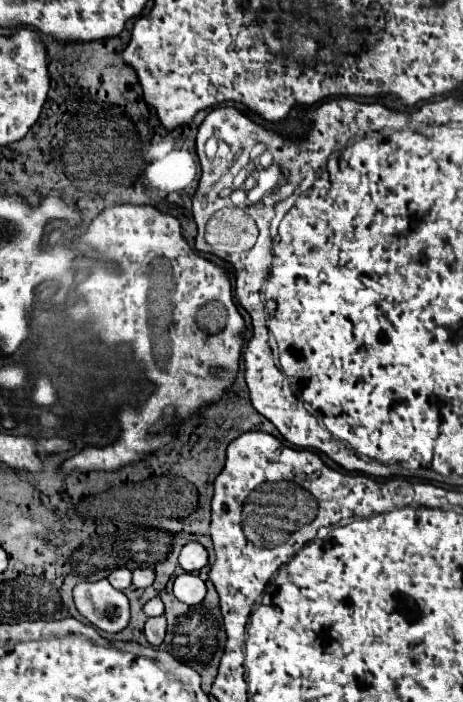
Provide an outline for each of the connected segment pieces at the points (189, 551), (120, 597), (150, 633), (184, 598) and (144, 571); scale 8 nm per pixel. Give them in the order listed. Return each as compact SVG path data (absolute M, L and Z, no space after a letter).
M188 542L180 552L180 566L186 572L198 572L208 564L208 552L198 542Z
M104 578L98 582L80 582L74 588L78 612L94 626L108 634L122 632L130 622L130 604L124 592L112 588Z
M164 616L148 618L148 620L146 620L144 634L146 634L146 640L148 640L152 646L160 646L162 640L164 640L164 636L166 636L166 618L164 618Z
M180 574L174 580L174 596L184 604L200 604L206 596L206 584L196 574Z
M136 568L134 572L134 578L132 578L132 584L134 586L138 586L138 588L148 588L148 586L152 586L152 582L154 582L154 570L150 570L150 568Z

